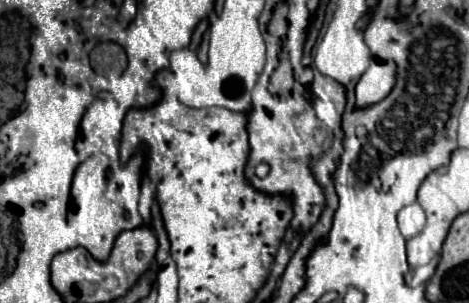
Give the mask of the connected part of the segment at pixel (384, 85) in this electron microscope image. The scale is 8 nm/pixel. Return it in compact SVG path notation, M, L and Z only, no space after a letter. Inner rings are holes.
M377 57L375 65L369 67L357 83L357 107L379 103L387 91L395 85L395 61L389 57Z

